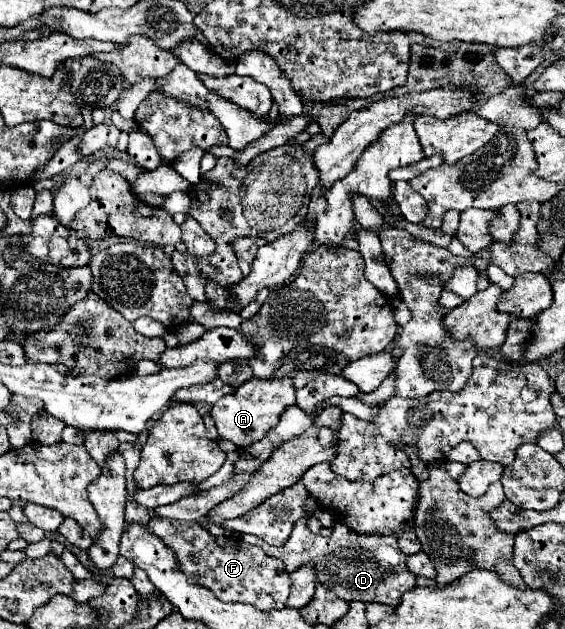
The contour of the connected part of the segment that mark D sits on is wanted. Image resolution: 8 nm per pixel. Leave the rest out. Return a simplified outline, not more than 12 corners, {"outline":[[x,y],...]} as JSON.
{"outline":[[335,525],[287,543],[241,539],[289,573],[313,565],[317,583],[347,603],[397,607],[415,587],[393,537]]}

